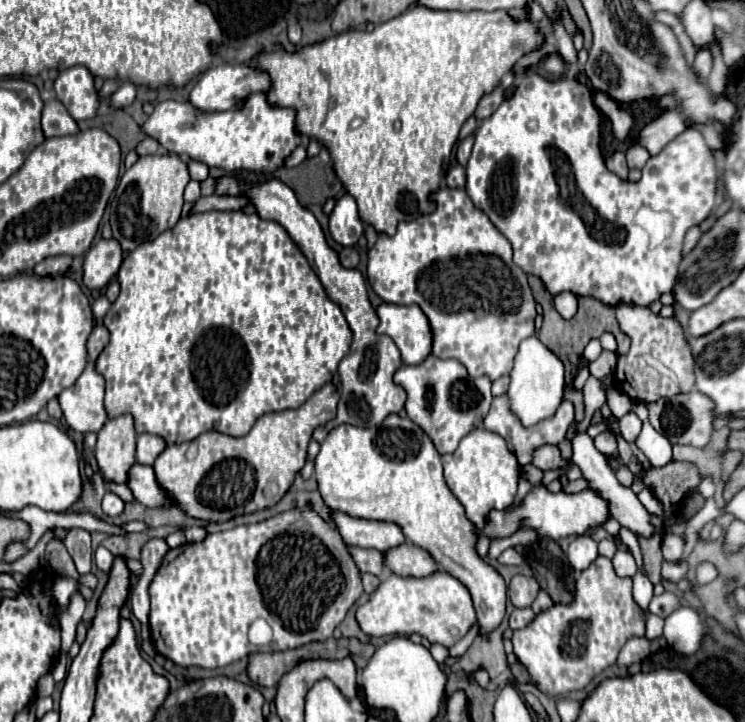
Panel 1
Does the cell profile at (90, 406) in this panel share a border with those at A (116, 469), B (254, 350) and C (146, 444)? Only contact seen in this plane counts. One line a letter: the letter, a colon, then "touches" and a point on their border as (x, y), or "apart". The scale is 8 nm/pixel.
A: touches (103, 425)
B: touches (104, 389)
C: apart

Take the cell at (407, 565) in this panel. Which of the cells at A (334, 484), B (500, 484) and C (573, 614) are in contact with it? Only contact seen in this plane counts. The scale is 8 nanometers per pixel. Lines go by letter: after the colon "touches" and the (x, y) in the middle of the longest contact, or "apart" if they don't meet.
A: touches (427, 552)
B: apart
C: apart

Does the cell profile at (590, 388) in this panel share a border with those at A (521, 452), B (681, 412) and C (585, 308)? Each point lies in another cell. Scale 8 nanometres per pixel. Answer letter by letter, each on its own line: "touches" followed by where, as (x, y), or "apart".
A: touches (567, 429)
B: apart
C: touches (584, 408)

